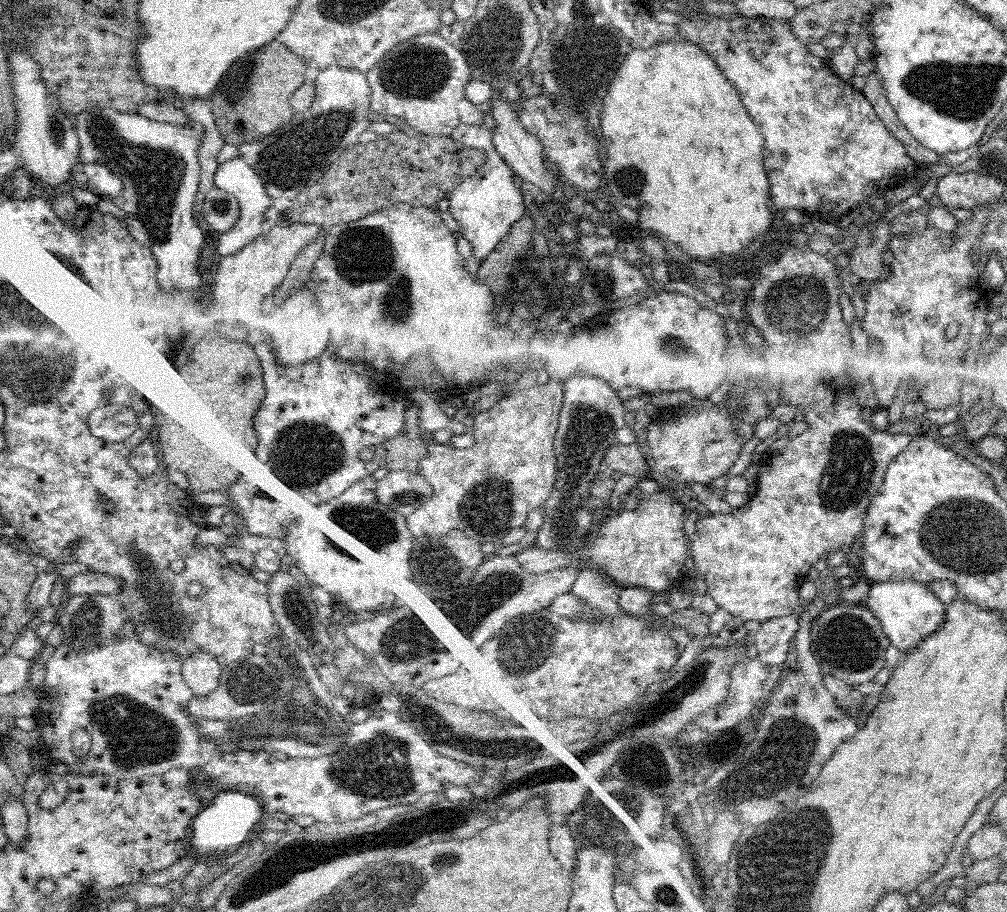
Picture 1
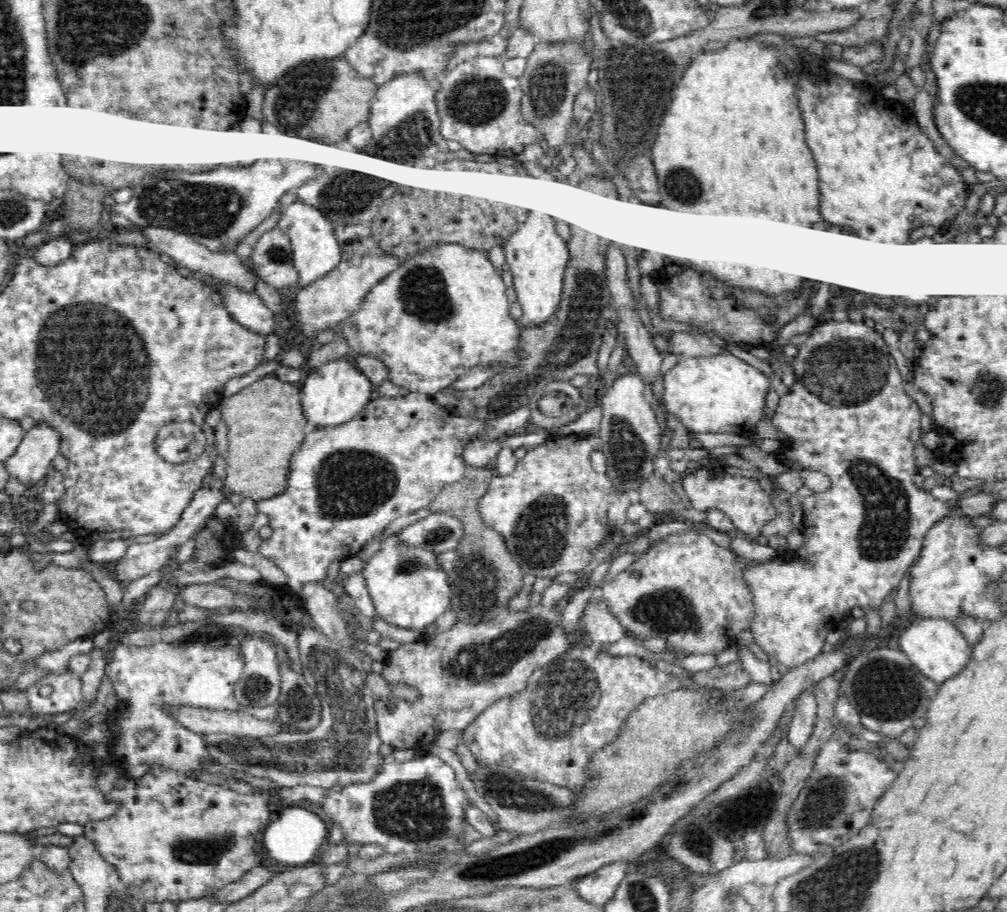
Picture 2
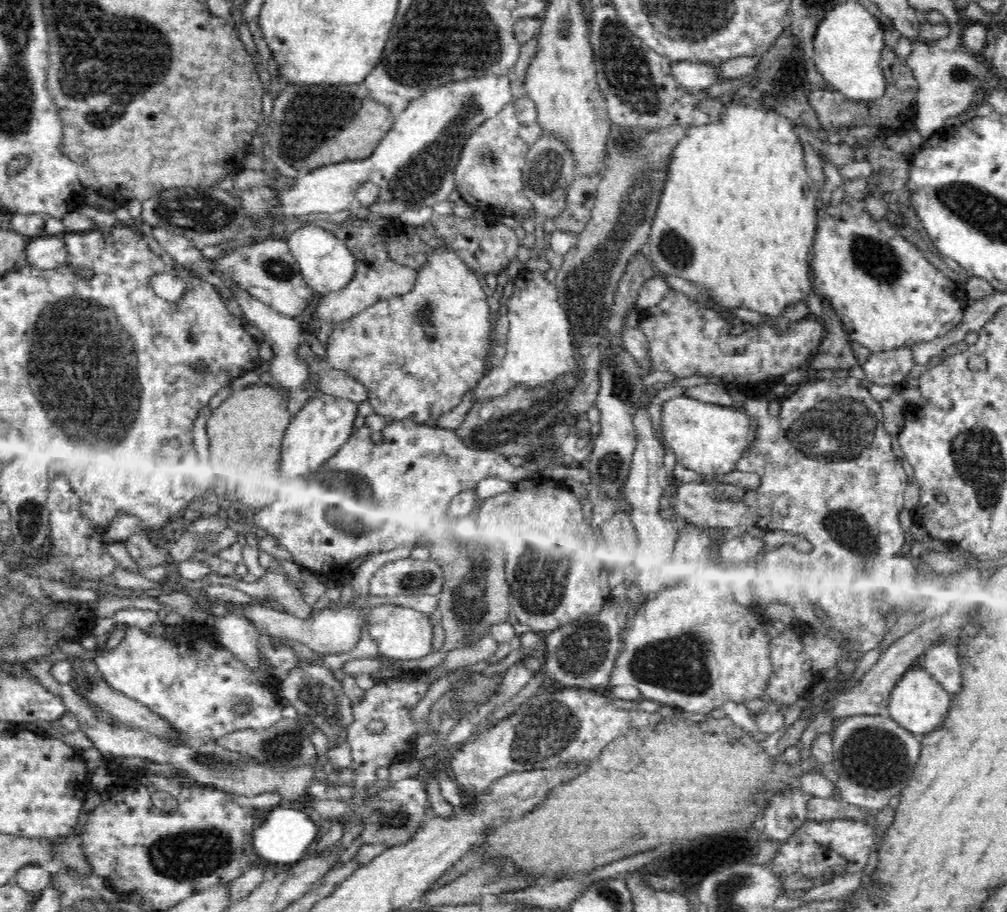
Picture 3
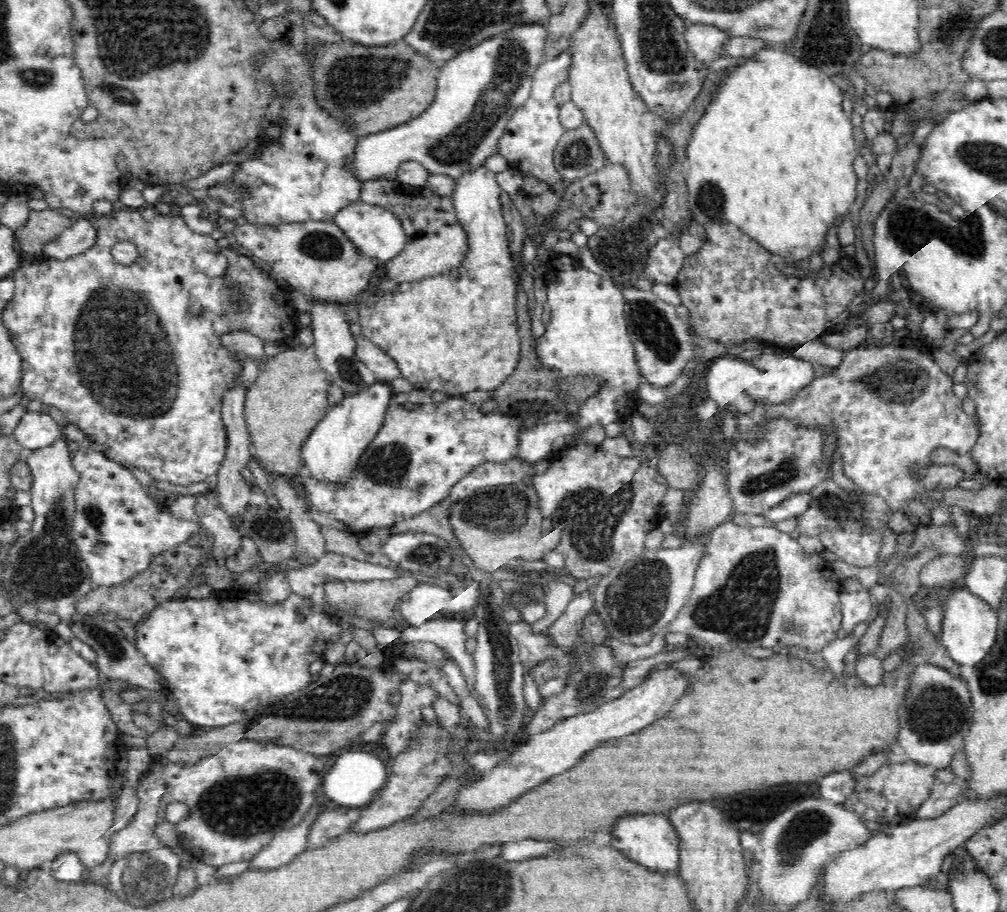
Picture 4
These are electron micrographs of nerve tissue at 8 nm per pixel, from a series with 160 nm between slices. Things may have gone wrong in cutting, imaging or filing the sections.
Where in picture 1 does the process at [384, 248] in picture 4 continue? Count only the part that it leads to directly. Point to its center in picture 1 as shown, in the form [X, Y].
[258, 215]

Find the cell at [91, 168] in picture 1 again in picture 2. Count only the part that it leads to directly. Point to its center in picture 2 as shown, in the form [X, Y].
[227, 267]

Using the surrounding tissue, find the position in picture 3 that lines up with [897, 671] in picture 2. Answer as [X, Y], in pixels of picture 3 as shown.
[882, 734]

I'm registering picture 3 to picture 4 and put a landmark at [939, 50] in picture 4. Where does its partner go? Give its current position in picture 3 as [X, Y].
[902, 90]

